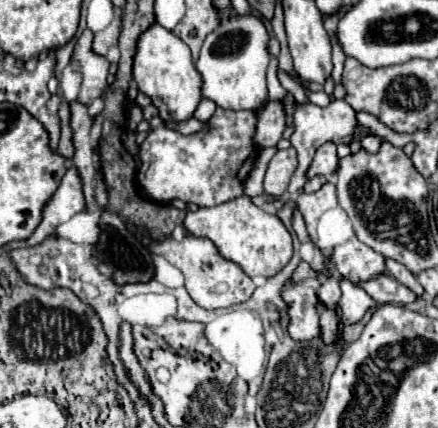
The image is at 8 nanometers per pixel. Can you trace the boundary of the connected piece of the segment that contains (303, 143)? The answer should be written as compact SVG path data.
M332 100L330 106L326 108L320 108L316 104L306 104L306 106L296 106L296 114L294 114L294 134L290 136L290 142L292 146L296 148L298 152L298 170L294 172L292 180L290 180L290 186L288 186L288 192L290 194L298 194L298 190L306 184L306 170L314 158L314 152L324 144L324 142L346 142L350 144L352 140L352 134L354 134L354 128L360 132L360 142L362 142L362 148L368 150L368 152L378 152L380 148L380 136L372 134L370 130L364 130L356 124L356 116L354 116L354 110L348 102L344 100Z

